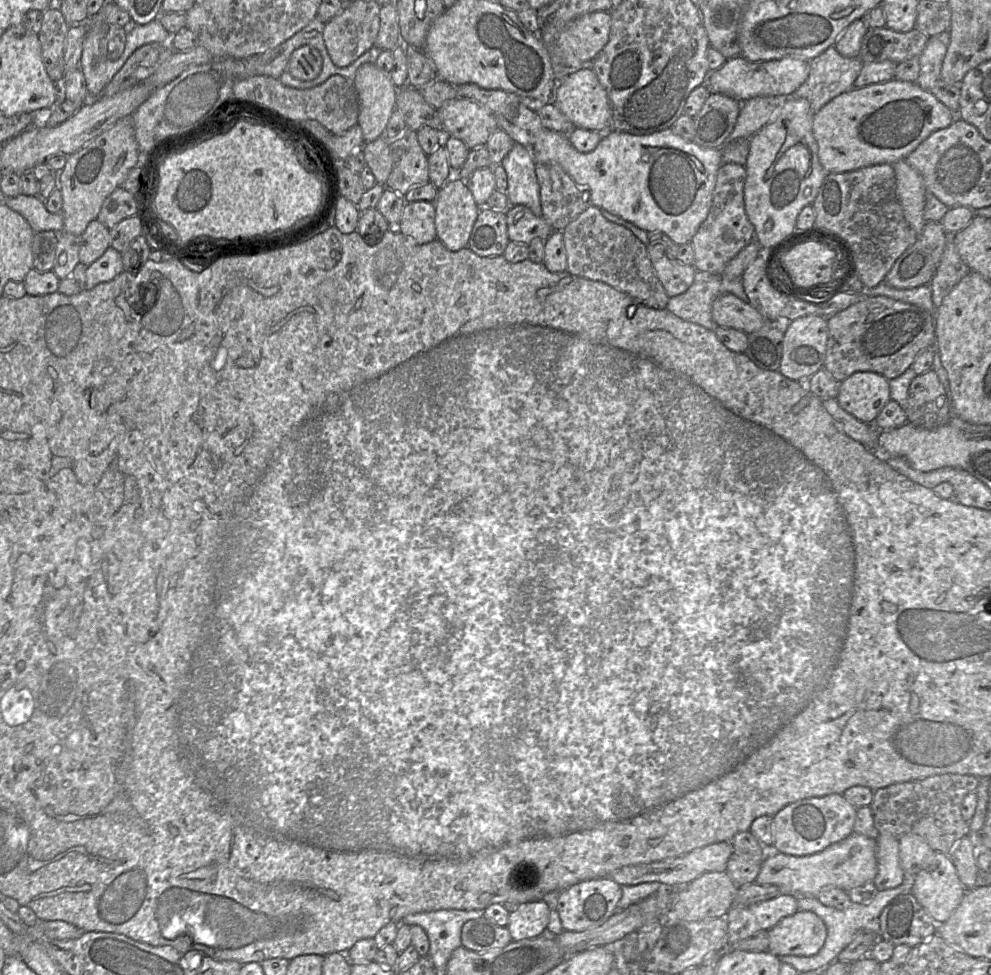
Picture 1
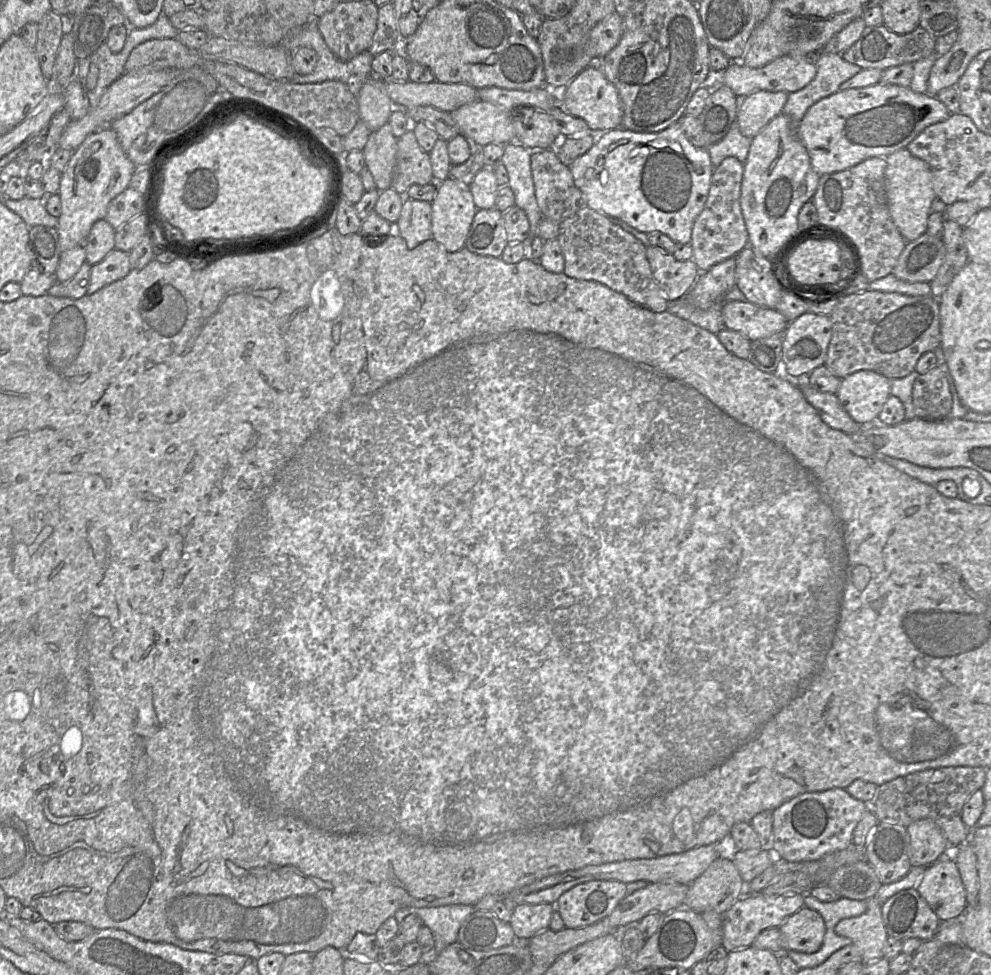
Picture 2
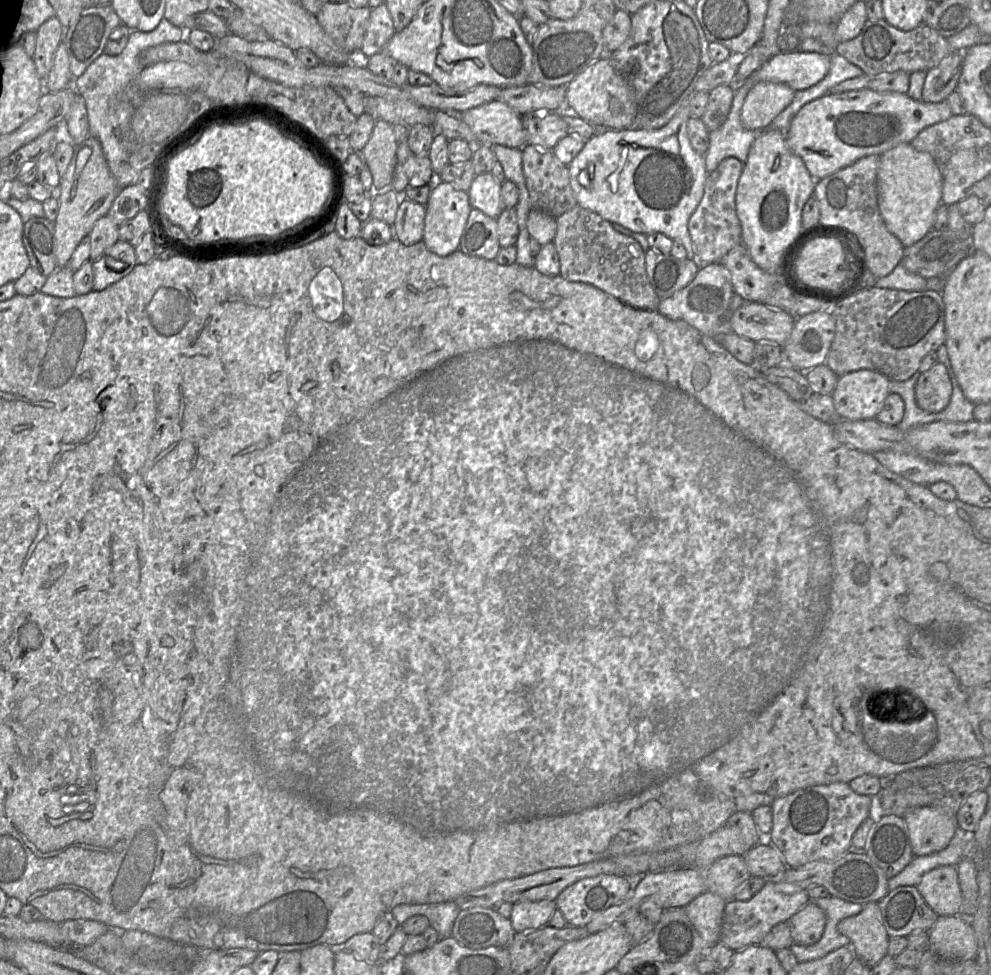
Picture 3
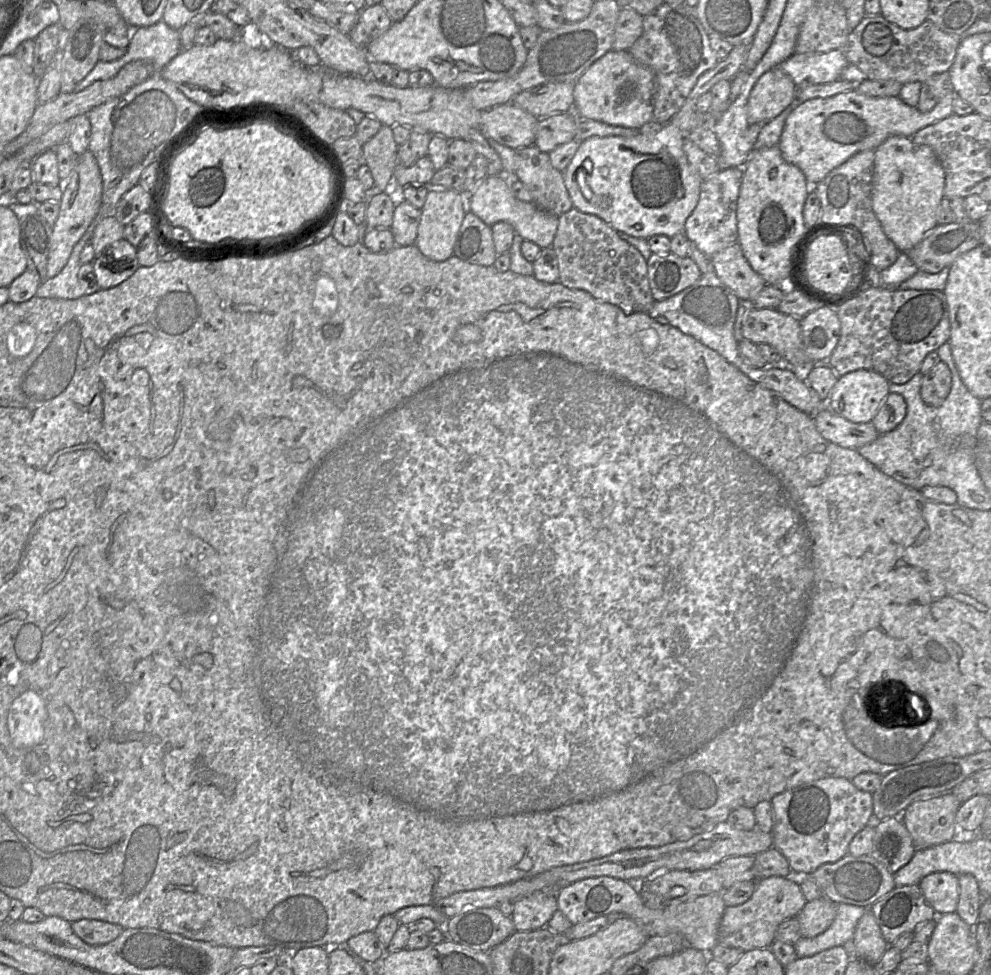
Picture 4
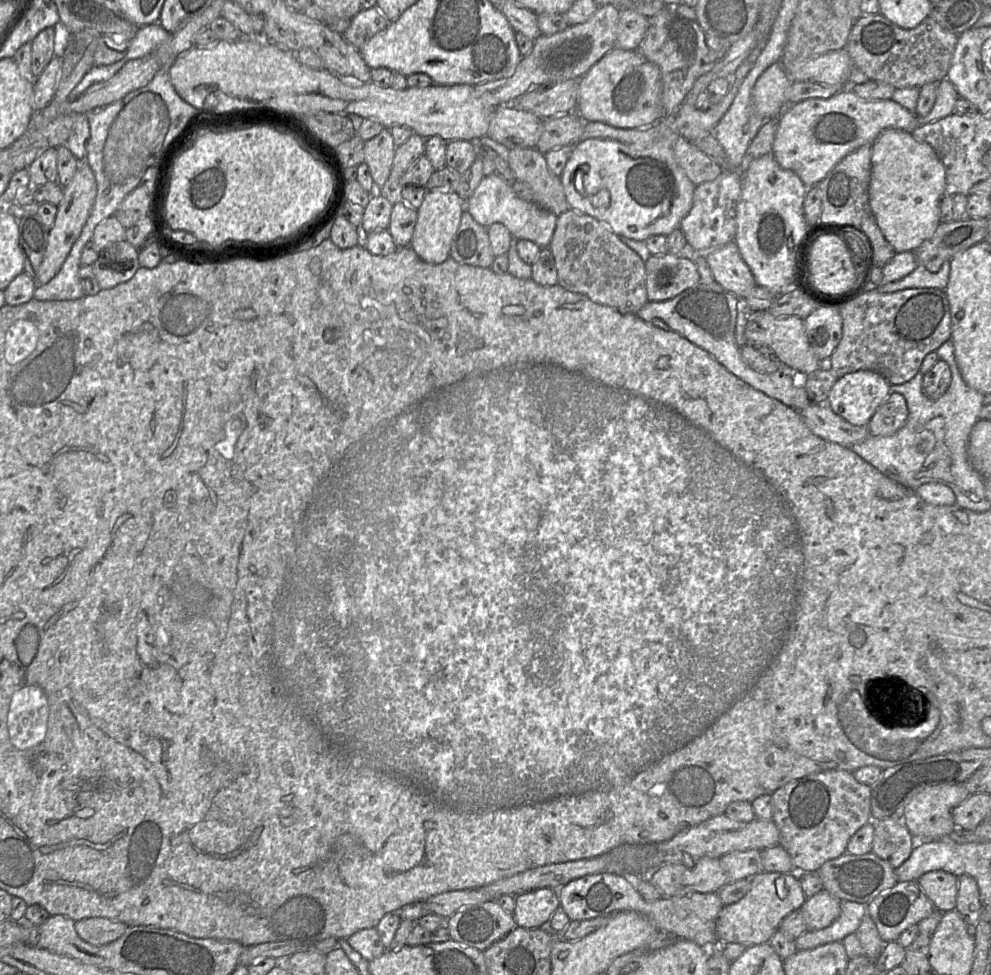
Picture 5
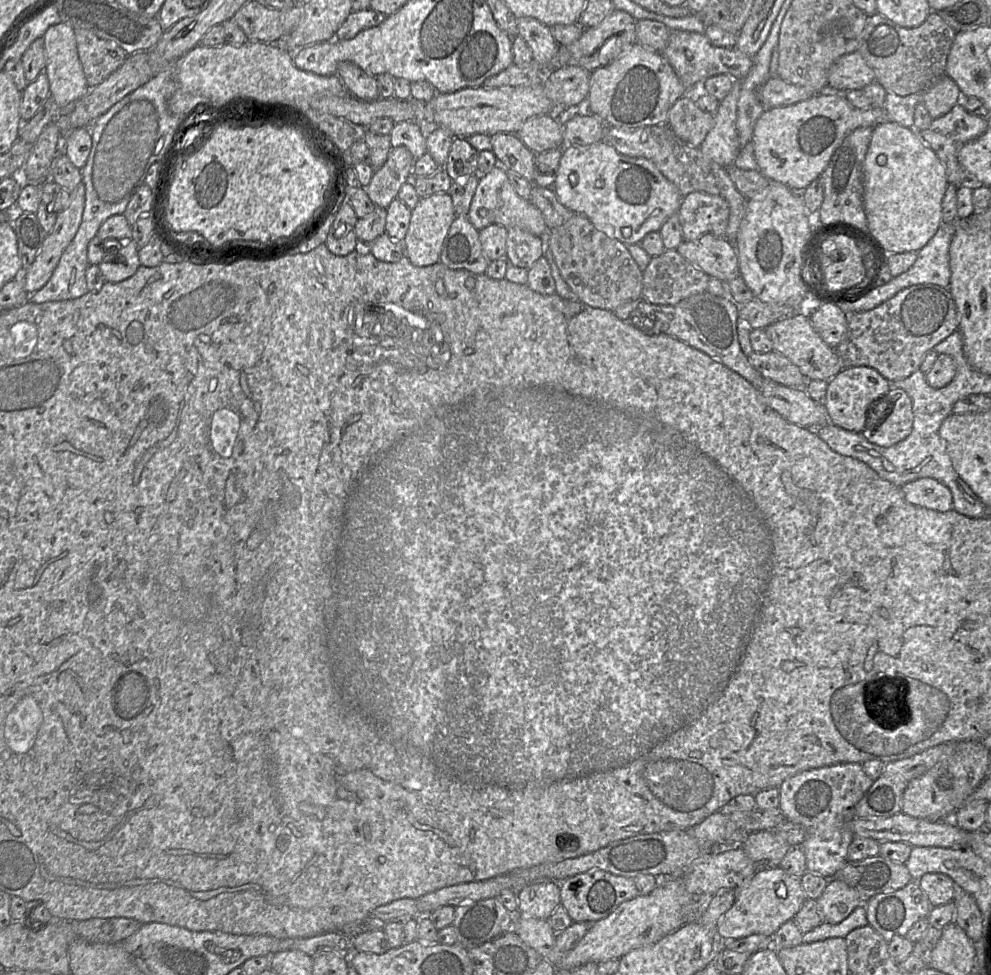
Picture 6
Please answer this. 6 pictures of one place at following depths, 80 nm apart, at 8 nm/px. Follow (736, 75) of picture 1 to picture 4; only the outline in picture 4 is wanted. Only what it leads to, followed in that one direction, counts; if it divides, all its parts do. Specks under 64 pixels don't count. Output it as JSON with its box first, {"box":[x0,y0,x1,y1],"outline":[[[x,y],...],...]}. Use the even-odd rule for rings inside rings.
{"box":[777,50,848,87],"outline":[[[832,50],[825,53],[793,54],[777,67],[789,76],[796,87],[832,83],[840,79],[848,61],[841,50]]]}

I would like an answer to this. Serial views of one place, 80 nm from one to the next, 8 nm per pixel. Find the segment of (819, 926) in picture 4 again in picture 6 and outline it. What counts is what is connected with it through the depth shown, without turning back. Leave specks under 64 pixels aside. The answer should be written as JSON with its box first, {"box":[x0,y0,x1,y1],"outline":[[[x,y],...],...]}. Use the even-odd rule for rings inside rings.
{"box":[816,877,861,924],"outline":[[[833,877],[828,880],[816,903],[822,922],[837,924],[846,919],[861,901],[855,889]]]}

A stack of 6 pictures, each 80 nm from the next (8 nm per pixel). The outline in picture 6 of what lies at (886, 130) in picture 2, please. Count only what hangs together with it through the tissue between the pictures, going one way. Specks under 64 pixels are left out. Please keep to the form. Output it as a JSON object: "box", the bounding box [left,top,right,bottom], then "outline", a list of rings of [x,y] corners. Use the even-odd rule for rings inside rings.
{"box":[751,76,962,194],"outline":[[[948,76],[940,78],[921,96],[921,102],[933,119],[947,114],[961,101],[962,93],[958,85]],[[835,91],[815,94],[793,105],[765,109],[755,124],[751,139],[757,169],[770,181],[780,182],[795,193],[801,194],[813,180],[820,177],[836,149],[852,131],[859,127],[875,127],[886,120],[885,109],[855,108],[846,100],[843,93]]]}

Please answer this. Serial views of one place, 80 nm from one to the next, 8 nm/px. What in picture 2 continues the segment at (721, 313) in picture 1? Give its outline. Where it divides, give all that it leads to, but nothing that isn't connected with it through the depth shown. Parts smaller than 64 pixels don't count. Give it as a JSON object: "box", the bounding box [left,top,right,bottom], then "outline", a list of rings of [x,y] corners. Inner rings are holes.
{"box":[722,301,789,341],"outline":[[[728,301],[722,306],[727,329],[737,331],[750,341],[783,334],[789,322],[775,308],[766,308],[748,301]]]}

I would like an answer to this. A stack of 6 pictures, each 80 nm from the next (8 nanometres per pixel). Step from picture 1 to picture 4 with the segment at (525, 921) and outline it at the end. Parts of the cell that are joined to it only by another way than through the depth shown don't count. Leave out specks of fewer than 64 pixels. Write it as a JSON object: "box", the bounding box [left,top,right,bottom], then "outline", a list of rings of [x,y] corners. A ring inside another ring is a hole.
{"box":[511,893,557,931],"outline":[[[534,893],[514,902],[511,918],[517,931],[534,931],[546,927],[557,910],[556,894]]]}

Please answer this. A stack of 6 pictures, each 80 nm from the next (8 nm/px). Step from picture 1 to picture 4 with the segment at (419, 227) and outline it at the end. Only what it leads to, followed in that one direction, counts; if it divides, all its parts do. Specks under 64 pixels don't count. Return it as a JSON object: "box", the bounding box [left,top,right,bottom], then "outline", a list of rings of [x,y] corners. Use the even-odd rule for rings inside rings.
{"box":[390,201,421,246],"outline":[[[401,201],[395,206],[390,230],[396,246],[415,245],[420,219],[421,209],[407,201]]]}

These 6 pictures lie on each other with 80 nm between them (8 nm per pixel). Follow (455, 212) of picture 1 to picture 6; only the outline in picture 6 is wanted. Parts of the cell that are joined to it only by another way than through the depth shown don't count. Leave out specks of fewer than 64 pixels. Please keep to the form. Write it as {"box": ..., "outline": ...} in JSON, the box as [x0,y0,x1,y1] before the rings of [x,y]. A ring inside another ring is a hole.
{"box":[403,193,456,267],"outline":[[[435,193],[420,198],[412,209],[409,228],[403,240],[405,256],[414,266],[424,267],[439,262],[444,240],[456,216],[449,193]]]}

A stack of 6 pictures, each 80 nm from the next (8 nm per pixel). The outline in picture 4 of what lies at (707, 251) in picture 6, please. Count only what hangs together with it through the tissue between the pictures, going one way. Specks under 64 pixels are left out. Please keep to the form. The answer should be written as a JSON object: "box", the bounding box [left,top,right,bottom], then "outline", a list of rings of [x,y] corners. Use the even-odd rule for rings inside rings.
{"box":[710,242,767,306],"outline":[[[738,242],[710,256],[713,270],[721,282],[743,302],[752,306],[757,294],[767,285],[753,270]]]}

